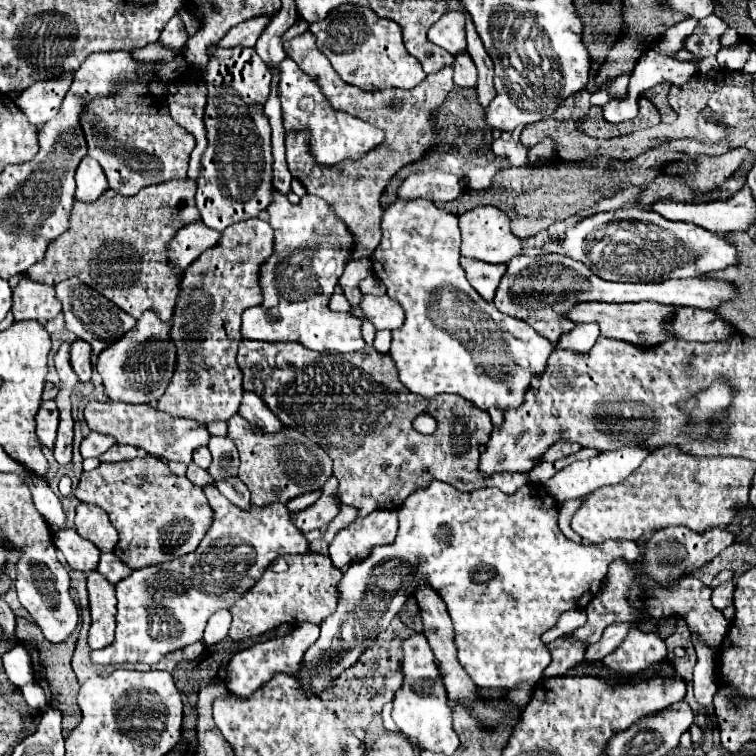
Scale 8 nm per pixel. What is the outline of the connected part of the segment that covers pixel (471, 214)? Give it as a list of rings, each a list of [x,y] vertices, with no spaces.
[[[476,207],[460,215],[460,229],[462,229],[462,255],[480,259],[486,263],[508,263],[514,255],[522,251],[520,239],[510,231],[510,219],[504,211],[496,207]]]

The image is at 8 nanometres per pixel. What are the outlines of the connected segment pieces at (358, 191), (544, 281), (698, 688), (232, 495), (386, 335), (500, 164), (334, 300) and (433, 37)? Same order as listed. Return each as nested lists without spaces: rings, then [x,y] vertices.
[[[306,31],[302,35],[296,35],[294,39],[284,43],[286,57],[292,57],[302,69],[308,69],[310,57],[310,77],[318,83],[324,97],[330,101],[330,105],[338,111],[352,113],[354,117],[380,125],[386,139],[382,145],[370,149],[362,159],[344,159],[332,167],[322,167],[316,163],[312,151],[310,151],[310,133],[294,131],[286,135],[286,157],[288,157],[288,169],[290,173],[306,187],[306,193],[322,197],[334,215],[346,225],[348,233],[354,239],[352,259],[370,257],[372,251],[378,247],[380,241],[380,195],[384,187],[390,183],[390,179],[408,163],[418,161],[428,147],[432,147],[432,113],[434,109],[446,99],[446,95],[452,91],[452,67],[446,65],[438,73],[428,75],[420,85],[414,89],[382,89],[382,91],[362,91],[356,85],[344,83],[338,73],[332,69],[330,61],[324,53],[316,47],[316,37]]]
[[[540,255],[540,257],[514,257],[508,263],[506,273],[518,273],[518,291],[512,291],[514,285],[510,275],[502,279],[502,287],[496,289],[494,305],[504,315],[514,319],[526,321],[538,333],[556,344],[563,333],[568,333],[574,328],[574,323],[568,319],[568,311],[578,303],[586,301],[602,301],[602,303],[628,303],[628,301],[656,301],[666,305],[692,305],[698,309],[714,309],[718,303],[732,299],[734,289],[722,281],[704,281],[702,277],[694,279],[664,279],[654,283],[612,283],[604,281],[598,275],[582,275],[580,267],[574,265],[576,261],[564,255]]]
[[[692,637],[692,643],[698,653],[698,663],[694,667],[694,681],[692,681],[694,695],[700,705],[708,707],[708,705],[712,705],[712,699],[718,691],[718,675],[714,673],[716,653],[706,643],[700,643],[694,637]]]
[[[238,477],[220,481],[218,487],[220,487],[220,491],[222,491],[234,505],[238,505],[238,507],[250,505],[250,491],[248,491],[248,487],[246,487]]]
[[[376,331],[374,347],[376,347],[380,353],[388,353],[388,349],[390,349],[390,331]]]
[[[496,157],[492,163],[488,163],[486,167],[478,167],[470,173],[468,177],[468,187],[474,189],[474,191],[488,191],[492,187],[492,181],[496,177],[496,173],[500,169],[506,169],[510,167],[508,159],[506,157]]]
[[[334,293],[332,297],[330,297],[330,305],[328,305],[332,311],[344,311],[344,313],[348,313],[350,311],[350,303],[348,303],[348,299],[342,295],[342,293]]]
[[[444,13],[440,21],[436,21],[430,31],[428,39],[446,49],[448,53],[456,55],[466,49],[466,33],[464,33],[464,15],[462,13]]]

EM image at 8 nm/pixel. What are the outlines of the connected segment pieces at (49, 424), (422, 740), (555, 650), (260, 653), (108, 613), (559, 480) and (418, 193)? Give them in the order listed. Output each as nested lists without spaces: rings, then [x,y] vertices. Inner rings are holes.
[[[54,399],[42,401],[38,415],[36,415],[36,433],[38,433],[38,439],[42,441],[42,445],[46,445],[46,447],[54,445],[58,421],[60,421],[60,413],[58,413],[56,401]]]
[[[414,633],[404,641],[404,685],[396,691],[393,700],[392,719],[406,737],[418,739],[422,749],[452,755],[458,749],[458,735],[452,729],[452,709],[446,705],[446,689],[434,661],[434,653],[422,633]]]
[[[572,637],[556,639],[550,643],[550,653],[552,653],[552,663],[546,667],[544,677],[564,675],[570,667],[580,663],[584,659],[584,645]]]
[[[302,623],[300,627],[296,627],[292,633],[284,635],[284,637],[272,637],[268,641],[262,641],[262,643],[248,647],[248,649],[238,651],[228,663],[228,677],[226,677],[228,691],[242,695],[242,697],[248,697],[250,693],[254,693],[254,689],[262,687],[276,671],[282,671],[282,673],[296,671],[298,663],[302,661],[304,651],[318,639],[318,633],[320,633],[318,625]]]
[[[88,573],[88,597],[92,625],[88,633],[90,649],[104,649],[114,641],[114,615],[116,615],[116,593],[114,585],[108,583],[100,573]]]
[[[622,447],[622,449],[616,449],[616,451],[602,451],[600,455],[596,455],[590,461],[574,461],[566,469],[558,471],[552,479],[548,479],[544,483],[544,487],[546,487],[546,491],[556,501],[566,501],[566,499],[582,497],[582,495],[588,495],[588,493],[604,487],[604,485],[622,483],[634,469],[638,469],[638,465],[644,461],[644,457],[648,453],[650,451],[648,449],[642,449],[642,447]]]
[[[430,173],[420,179],[404,179],[398,197],[426,197],[434,203],[454,201],[464,193],[464,183],[450,173]]]

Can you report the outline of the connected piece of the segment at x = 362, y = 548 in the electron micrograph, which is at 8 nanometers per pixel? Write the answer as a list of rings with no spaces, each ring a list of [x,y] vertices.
[[[378,509],[366,517],[356,517],[348,527],[344,527],[336,533],[336,537],[328,549],[330,559],[338,569],[344,571],[356,557],[366,557],[366,553],[374,545],[392,543],[396,539],[396,529],[398,529],[398,519],[396,519],[396,511],[392,511],[392,509]]]

